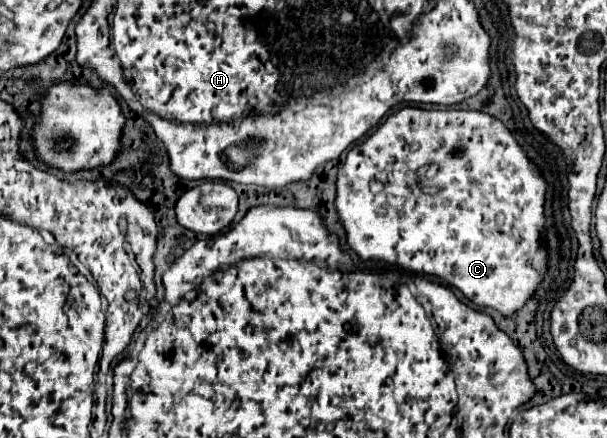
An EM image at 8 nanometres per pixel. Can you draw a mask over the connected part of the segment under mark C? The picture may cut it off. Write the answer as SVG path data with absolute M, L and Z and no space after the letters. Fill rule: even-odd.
M401 108L399 112L391 114L367 140L363 140L361 144L355 144L349 154L347 160L343 164L343 170L339 170L339 180L337 180L337 200L335 206L339 210L341 216L341 224L347 232L347 244L353 252L359 254L361 260L383 260L389 264L399 264L407 270L413 272L423 272L429 276L437 276L441 280L445 280L451 286L457 286L471 302L479 304L479 306L489 306L499 310L503 316L511 316L515 310L519 310L529 298L531 294L537 290L537 286L543 280L545 274L545 264L547 264L547 252L543 250L537 234L543 232L543 202L545 202L545 188L547 182L543 180L539 168L529 162L529 158L525 156L525 152L519 148L519 144L515 142L513 134L493 116L483 114L483 112L475 112L475 110L421 110L421 108ZM425 164L437 164L439 172L429 178L423 180L421 184L415 184L415 174L421 166ZM389 198L403 201L401 208L395 208L389 204Z

